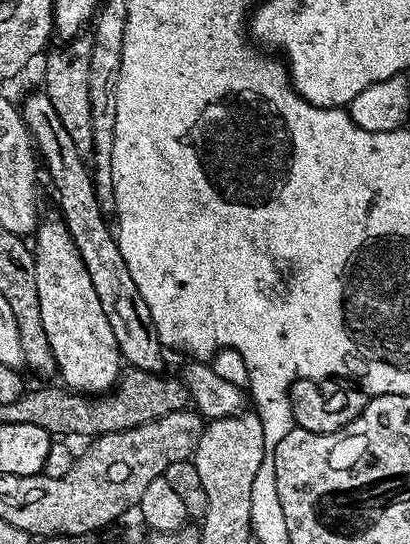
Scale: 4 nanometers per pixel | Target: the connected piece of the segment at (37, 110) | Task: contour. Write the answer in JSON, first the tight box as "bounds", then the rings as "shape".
{"bounds":[19,89,166,372],"shape":[[[37,89],[25,100],[20,100],[19,110],[25,128],[33,138],[44,174],[45,171],[49,174],[49,183],[57,194],[60,218],[64,219],[71,239],[75,241],[75,249],[79,249],[79,257],[83,257],[83,265],[87,265],[91,285],[95,285],[95,294],[103,304],[103,313],[107,313],[107,321],[115,333],[122,360],[129,367],[164,372],[166,348],[162,347],[161,339],[157,336],[155,321],[151,321],[151,309],[147,309],[147,301],[143,301],[139,288],[131,278],[127,261],[123,261],[114,228],[110,220],[109,223],[105,220],[107,213],[95,193],[90,164],[81,156],[79,149],[75,149],[75,141],[71,141],[67,129],[63,129],[55,108],[51,106],[51,97],[47,97],[44,90]]]}

